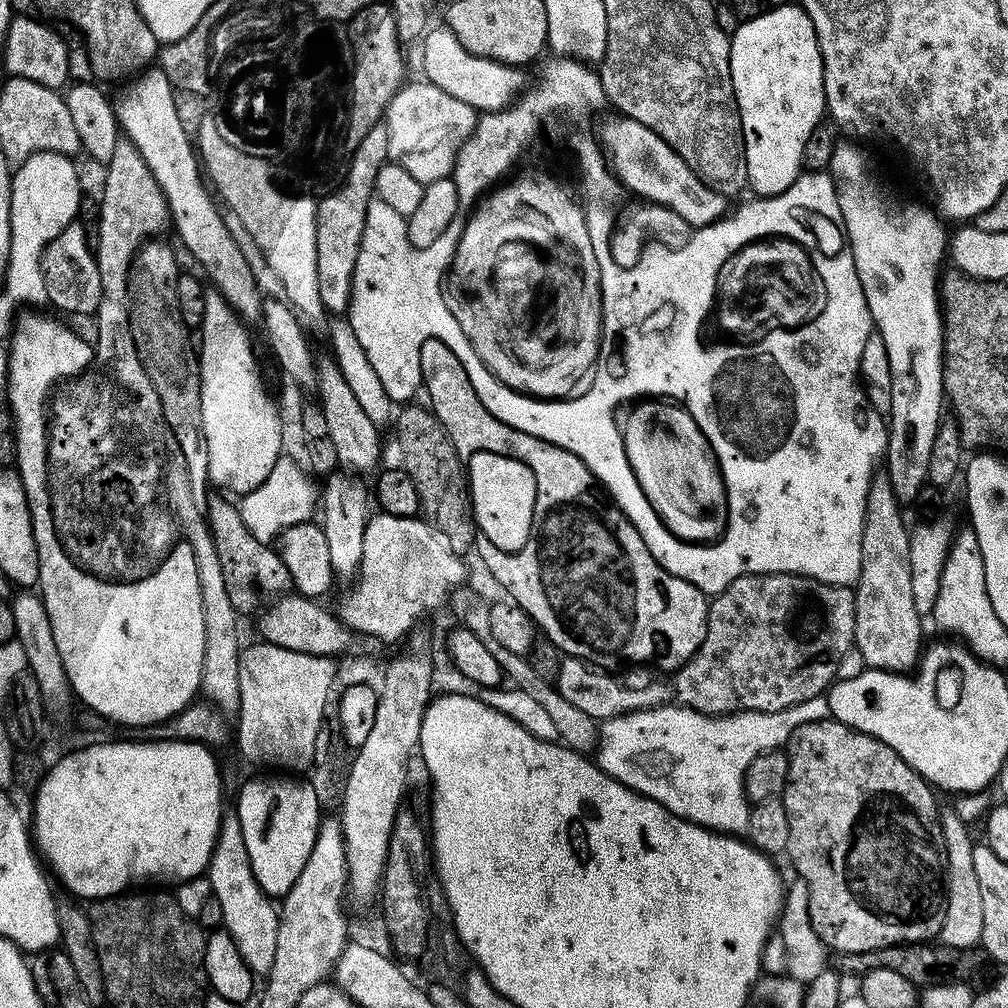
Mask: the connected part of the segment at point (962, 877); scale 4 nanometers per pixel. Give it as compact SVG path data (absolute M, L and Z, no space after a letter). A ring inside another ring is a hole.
M947 806L940 811L940 825L947 846L948 884L947 910L938 938L941 943L952 948L972 948L981 943L983 925L982 890L979 889L974 869L974 840L971 840L963 818Z

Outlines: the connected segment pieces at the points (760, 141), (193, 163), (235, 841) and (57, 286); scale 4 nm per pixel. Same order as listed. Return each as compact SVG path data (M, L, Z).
M799 3L769 7L758 18L743 21L740 29L731 33L729 46L730 78L740 111L744 135L748 182L757 197L777 196L793 184L802 171L802 146L810 138L810 130L822 122L824 103L824 63L814 22Z
M158 66L149 67L121 88L113 101L116 119L125 137L142 154L147 168L163 191L172 226L175 226L187 250L206 272L207 281L213 283L211 285L231 305L233 311L246 322L259 321L262 292L256 288L252 268L226 226L220 214L221 209L218 206L216 208L215 199L202 177L195 147L189 133L187 136L184 130L176 106L175 89L165 72Z
M238 822L228 823L220 825L220 833L206 875L212 884L214 900L220 903L220 916L224 919L223 930L233 939L241 957L252 972L266 974L274 962L274 950L278 942L278 908L254 878L250 858L246 854L246 842L242 838L242 826Z
M80 222L68 224L66 230L62 230L62 234L58 234L58 238L54 238L44 247L44 253L40 259L40 269L44 275L49 305L53 304L58 311L69 312L72 316L91 317L95 313L102 298L102 282L100 281L100 271L96 265L93 245L91 243L88 245L88 236L84 233L84 228Z

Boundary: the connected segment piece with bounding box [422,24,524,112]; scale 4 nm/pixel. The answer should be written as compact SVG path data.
M440 24L438 28L431 27L425 33L423 42L424 64L422 72L425 79L452 97L458 98L459 101L466 102L476 111L501 111L508 108L521 93L520 88L524 84L521 69L466 51L465 47L458 42L457 36L447 28L447 25Z

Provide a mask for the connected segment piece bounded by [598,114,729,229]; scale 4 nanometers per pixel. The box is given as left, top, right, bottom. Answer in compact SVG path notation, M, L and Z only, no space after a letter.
M621 114L613 117L603 124L598 136L610 155L614 174L627 191L632 190L649 203L670 208L695 229L724 218L729 204L727 197L709 187L662 137L634 119Z

